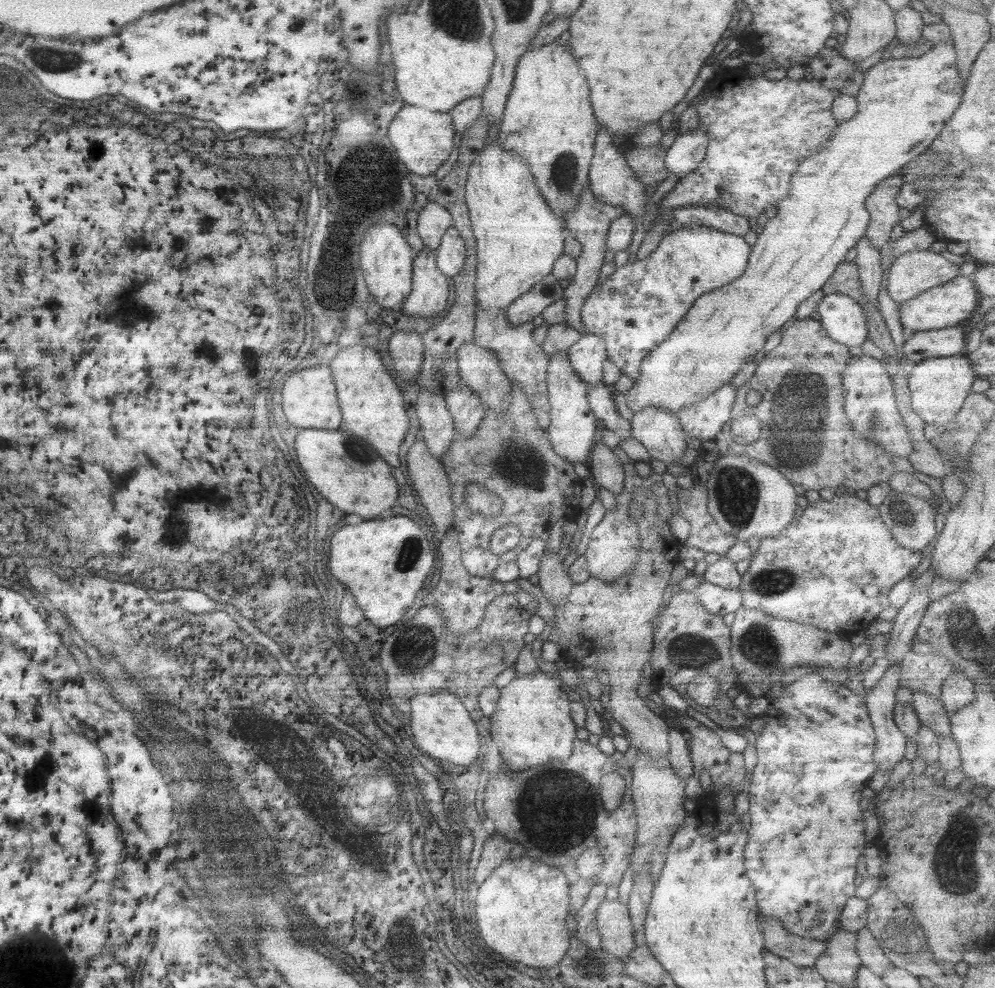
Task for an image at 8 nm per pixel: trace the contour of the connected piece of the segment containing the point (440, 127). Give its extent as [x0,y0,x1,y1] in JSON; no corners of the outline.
[387,104,453,175]

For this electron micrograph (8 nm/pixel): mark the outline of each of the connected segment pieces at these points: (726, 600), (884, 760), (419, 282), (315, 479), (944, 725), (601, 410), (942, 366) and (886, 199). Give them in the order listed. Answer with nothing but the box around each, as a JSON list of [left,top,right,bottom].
[[693,581,741,616],[864,666,905,773],[401,248,448,321],[294,430,398,520],[910,691,951,737],[586,383,631,440],[907,355,975,429],[864,173,902,250]]

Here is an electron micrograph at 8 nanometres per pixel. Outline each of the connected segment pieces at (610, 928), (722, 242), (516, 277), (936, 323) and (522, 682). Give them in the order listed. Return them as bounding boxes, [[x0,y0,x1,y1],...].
[[594,898,635,961],[579,225,750,380],[464,133,570,311],[898,275,979,332],[489,671,576,772]]

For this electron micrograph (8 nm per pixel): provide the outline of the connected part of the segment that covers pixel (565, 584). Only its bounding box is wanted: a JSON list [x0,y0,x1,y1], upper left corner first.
[537,548,573,603]

